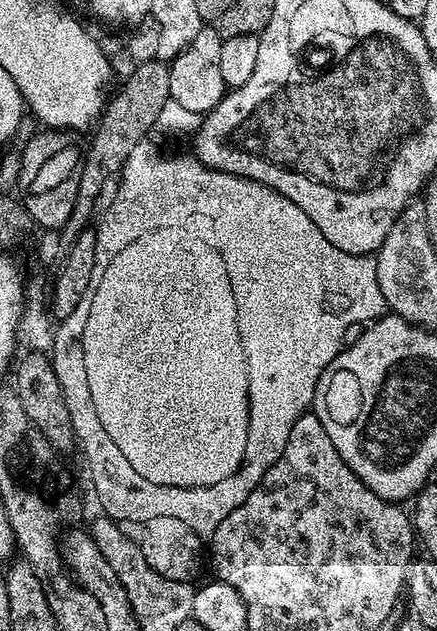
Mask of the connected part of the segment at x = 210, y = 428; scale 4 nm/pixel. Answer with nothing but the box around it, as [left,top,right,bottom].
[56,140,388,536]

